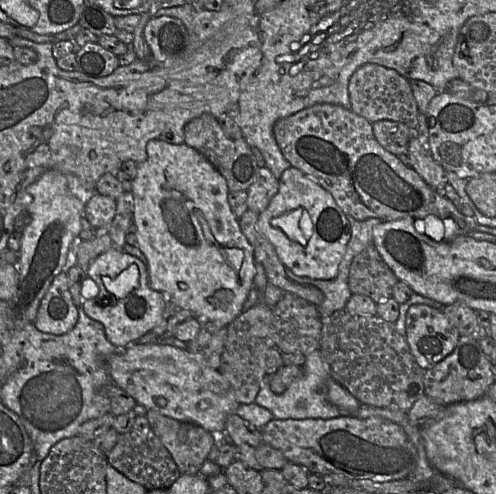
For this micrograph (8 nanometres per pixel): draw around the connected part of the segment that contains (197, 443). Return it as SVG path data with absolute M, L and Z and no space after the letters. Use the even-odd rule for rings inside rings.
M148 409L146 417L150 428L168 449L181 474L198 474L213 445L217 434L190 422L178 421Z

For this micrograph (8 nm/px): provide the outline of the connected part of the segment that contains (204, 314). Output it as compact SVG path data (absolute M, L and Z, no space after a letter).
M152 139L148 141L146 150L147 159L137 164L137 174L133 179L132 224L136 227L135 234L137 247L146 257L149 285L153 290L162 292L166 295L169 301L190 310L194 314L194 317L199 320L228 326L243 312L244 302L253 287L256 266L253 247L241 231L239 220L233 213L228 202L228 194L230 191L227 182L219 171L202 154L185 143L171 144L163 140Z

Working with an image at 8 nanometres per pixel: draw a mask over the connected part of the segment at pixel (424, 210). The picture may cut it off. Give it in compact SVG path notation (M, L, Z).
M329 103L315 104L277 120L273 133L282 154L291 166L330 192L346 216L352 216L356 220L379 218L383 221L413 218L415 229L431 237L434 232L430 226L425 226L426 222L431 221L441 228L443 237L467 235L470 232L467 217L441 191L431 188L412 167L404 165L398 156L385 150L374 136L373 123L351 109Z

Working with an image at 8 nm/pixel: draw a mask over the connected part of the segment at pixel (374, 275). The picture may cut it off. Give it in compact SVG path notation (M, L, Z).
M368 245L351 263L349 288L352 294L366 295L379 303L392 297L397 282L398 278L374 245Z

